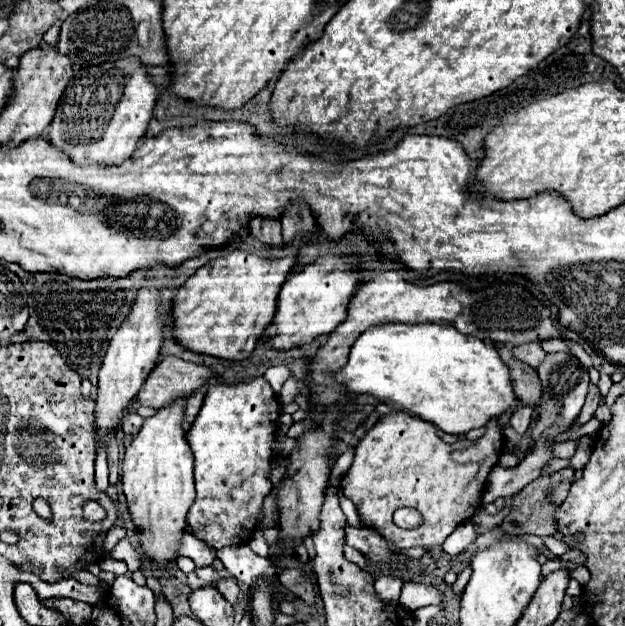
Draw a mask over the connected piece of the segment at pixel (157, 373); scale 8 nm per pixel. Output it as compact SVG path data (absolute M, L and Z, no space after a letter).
M166 356L146 378L136 402L140 406L162 408L168 400L172 400L172 396L190 396L210 378L212 372L208 368L176 356Z

